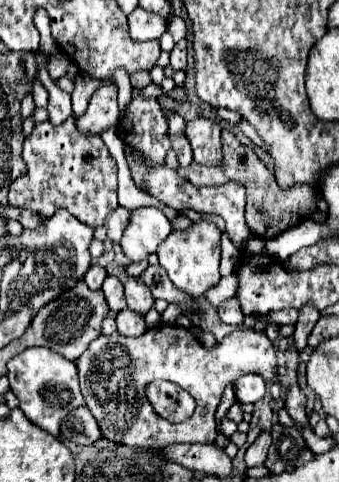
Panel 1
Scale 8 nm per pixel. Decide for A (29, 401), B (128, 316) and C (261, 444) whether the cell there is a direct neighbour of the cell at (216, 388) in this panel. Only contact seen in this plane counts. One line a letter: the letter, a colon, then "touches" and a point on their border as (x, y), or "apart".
A: touches (78, 383)
B: touches (130, 336)
C: apart

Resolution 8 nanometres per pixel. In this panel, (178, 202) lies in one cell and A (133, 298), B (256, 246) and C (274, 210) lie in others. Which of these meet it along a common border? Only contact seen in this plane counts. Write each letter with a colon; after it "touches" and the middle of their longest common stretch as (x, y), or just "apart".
A: apart
B: touches (244, 241)
C: touches (219, 185)

